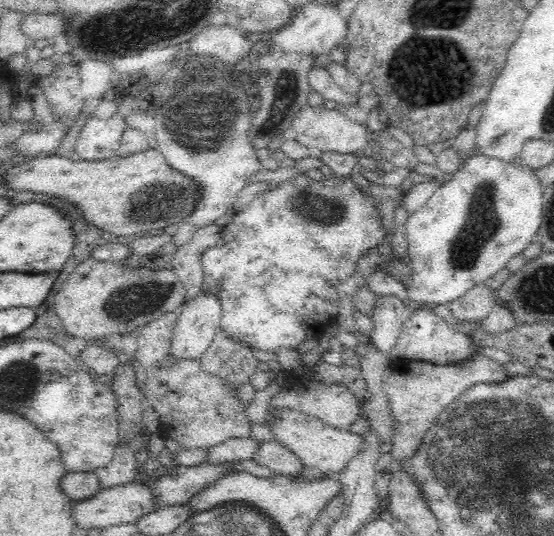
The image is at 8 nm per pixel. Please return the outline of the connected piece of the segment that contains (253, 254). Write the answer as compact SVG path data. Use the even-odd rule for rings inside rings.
M296 174L286 182L276 185L273 190L256 194L250 206L242 213L236 213L231 223L222 228L216 245L212 248L204 249L200 253L200 265L204 270L204 279L200 291L204 292L204 294L216 293L216 296L218 296L222 310L219 329L224 330L230 338L272 354L276 354L276 351L281 348L295 350L306 339L320 337L324 333L324 329L318 329L318 327L328 325L328 321L338 314L339 298L336 292L336 285L354 275L356 261L364 251L368 251L370 247L378 247L384 241L386 233L380 225L382 225L380 223L380 213L374 209L371 197L365 197L362 192L358 191L349 176L334 176L331 179L324 178L321 181L315 181L311 180L307 175Z

